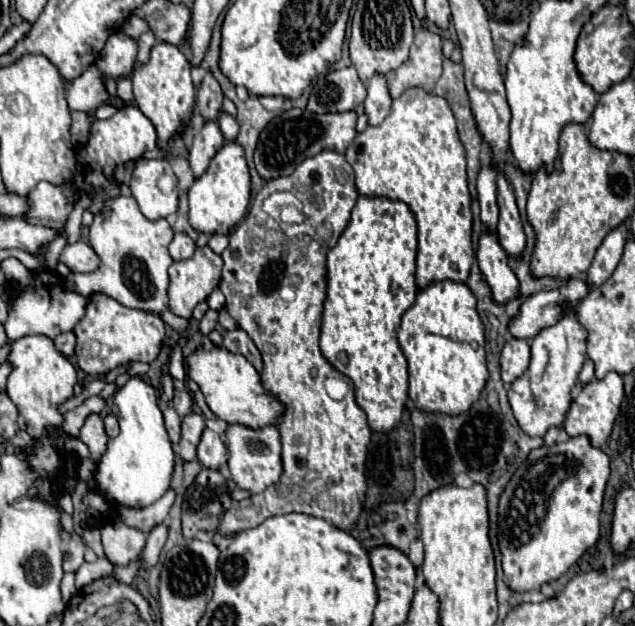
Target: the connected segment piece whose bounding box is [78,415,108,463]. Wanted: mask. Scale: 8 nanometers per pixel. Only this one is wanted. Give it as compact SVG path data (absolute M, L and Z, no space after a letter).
M90 415L86 419L84 427L80 429L78 439L88 445L92 459L98 463L98 457L102 457L102 453L106 453L106 445L108 445L108 437L106 437L104 423L102 423L100 415Z

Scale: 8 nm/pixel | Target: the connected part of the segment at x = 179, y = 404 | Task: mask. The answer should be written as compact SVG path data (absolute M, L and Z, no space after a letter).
M176 391L174 407L176 407L180 417L186 417L186 415L190 415L194 411L194 399L190 397L188 391Z

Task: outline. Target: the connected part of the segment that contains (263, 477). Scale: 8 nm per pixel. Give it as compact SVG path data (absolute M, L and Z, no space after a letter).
M230 425L226 431L226 441L228 441L228 471L230 471L230 479L240 487L240 489L248 489L252 493L262 493L264 489L268 489L270 485L276 485L282 477L282 441L280 441L280 433L276 427L264 427L264 429L248 429L242 425Z

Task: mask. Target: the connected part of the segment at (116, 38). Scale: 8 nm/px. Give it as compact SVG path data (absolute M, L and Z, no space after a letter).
M124 31L112 33L96 61L102 77L124 77L128 75L134 65L136 65L136 57L138 57L138 39L128 37Z

